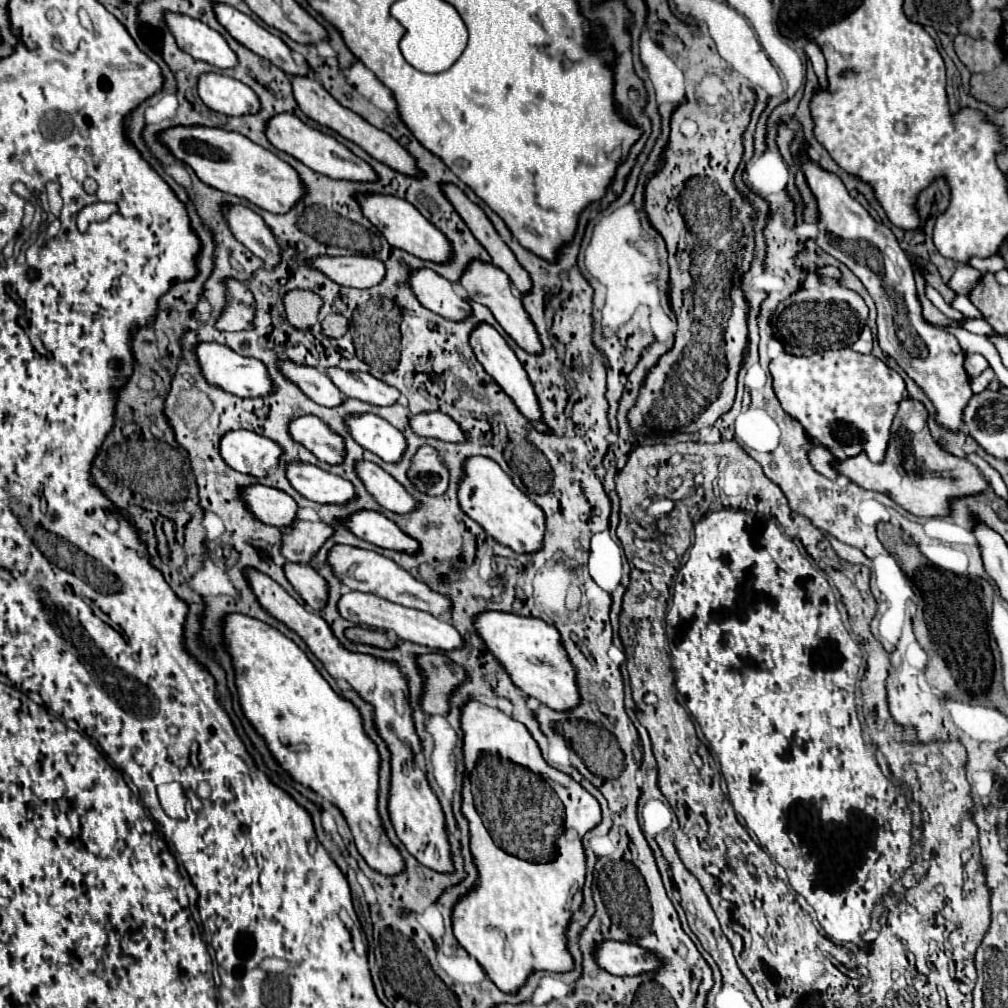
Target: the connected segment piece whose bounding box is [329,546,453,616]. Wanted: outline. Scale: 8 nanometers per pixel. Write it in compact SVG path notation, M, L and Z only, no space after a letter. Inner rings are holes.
M335 546L329 552L329 564L333 566L335 574L343 580L343 584L349 590L373 592L373 594L377 594L381 598L387 598L387 600L395 602L395 604L425 610L425 612L429 612L433 616L445 616L445 614L449 614L453 610L453 600L449 596L431 590L427 584L415 580L407 570L397 566L393 560L389 560L389 558L377 554L377 552L351 548L351 546Z

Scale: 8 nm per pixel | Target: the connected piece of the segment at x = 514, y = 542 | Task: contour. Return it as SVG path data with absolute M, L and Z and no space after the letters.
M475 456L465 462L465 478L459 486L459 504L467 516L485 528L487 534L513 552L533 554L541 550L545 536L545 514L541 506L537 506L525 492L521 492L491 458Z

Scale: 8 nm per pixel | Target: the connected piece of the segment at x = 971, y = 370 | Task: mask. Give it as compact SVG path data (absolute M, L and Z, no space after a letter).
M967 354L965 356L965 370L967 370L967 374L971 376L971 378L975 378L975 376L979 376L983 370L987 370L987 368L991 368L989 366L989 362L981 356L981 354Z

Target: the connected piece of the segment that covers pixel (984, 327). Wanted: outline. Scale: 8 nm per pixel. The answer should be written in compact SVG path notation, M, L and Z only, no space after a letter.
M967 320L967 322L961 322L961 326L965 326L969 332L983 334L983 336L1003 336L1003 334L997 334L985 320Z

